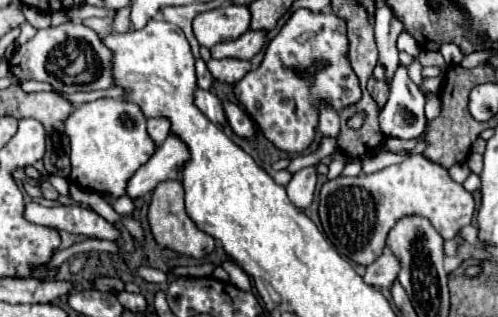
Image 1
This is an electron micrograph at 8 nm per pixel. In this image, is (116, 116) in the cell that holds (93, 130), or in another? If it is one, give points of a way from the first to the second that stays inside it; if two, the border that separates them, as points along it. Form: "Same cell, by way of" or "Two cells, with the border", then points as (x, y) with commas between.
Same cell, by way of (108, 127)

